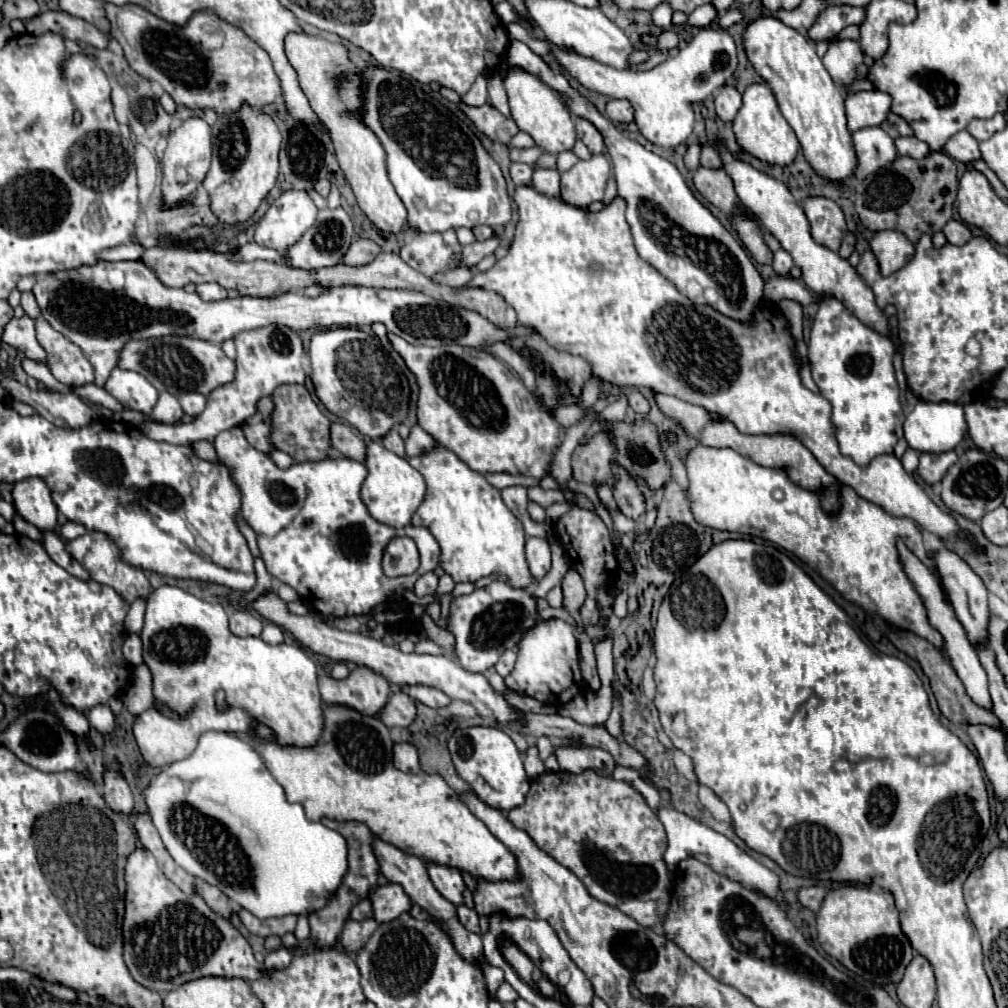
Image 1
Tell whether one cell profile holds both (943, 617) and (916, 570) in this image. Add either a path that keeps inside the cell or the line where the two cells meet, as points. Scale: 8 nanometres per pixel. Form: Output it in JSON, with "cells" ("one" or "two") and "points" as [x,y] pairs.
{"cells":"one","points":[[933,594]]}

